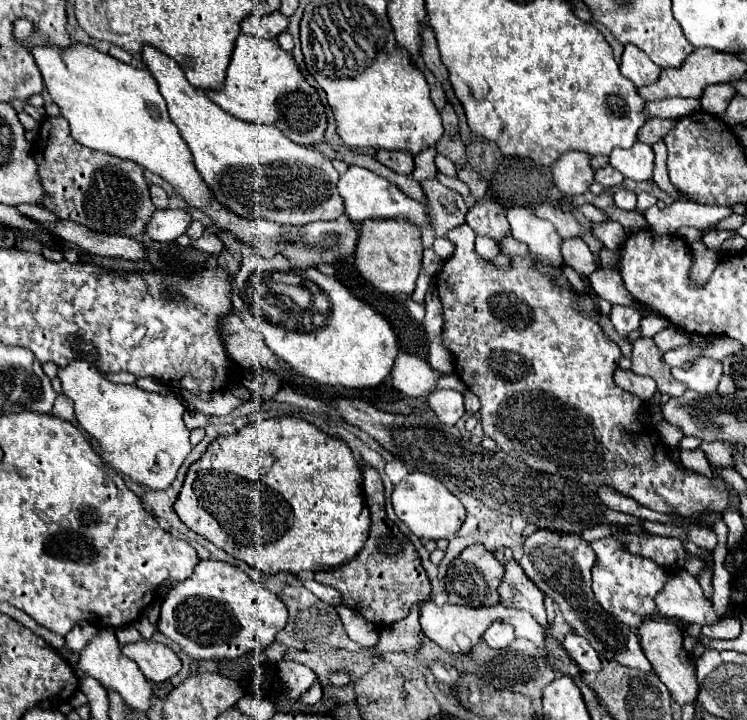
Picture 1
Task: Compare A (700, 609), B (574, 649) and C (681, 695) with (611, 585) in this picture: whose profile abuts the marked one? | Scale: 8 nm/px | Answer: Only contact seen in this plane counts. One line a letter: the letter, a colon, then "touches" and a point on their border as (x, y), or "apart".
A: touches (655, 604)
B: apart
C: touches (660, 619)

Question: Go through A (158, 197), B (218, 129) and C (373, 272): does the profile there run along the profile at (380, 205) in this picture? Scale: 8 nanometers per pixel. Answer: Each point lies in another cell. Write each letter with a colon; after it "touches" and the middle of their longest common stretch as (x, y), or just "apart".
A: apart
B: touches (339, 194)
C: touches (390, 217)

